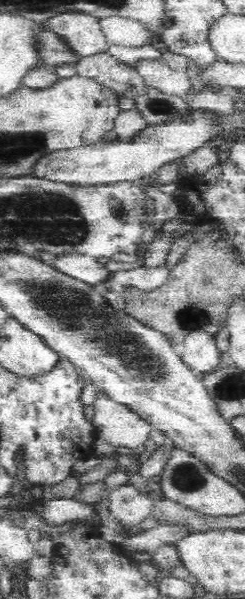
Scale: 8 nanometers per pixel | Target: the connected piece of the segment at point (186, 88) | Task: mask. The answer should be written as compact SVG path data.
M142 61L136 67L147 86L155 87L165 95L183 97L191 91L191 79L187 72L175 71L164 62Z

